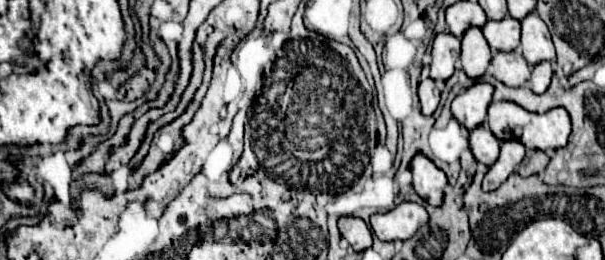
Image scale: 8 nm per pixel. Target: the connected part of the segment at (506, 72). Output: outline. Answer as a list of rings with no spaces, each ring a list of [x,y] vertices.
[[[513,50],[509,54],[497,52],[489,64],[489,74],[493,74],[497,80],[501,80],[507,86],[523,86],[529,80],[533,66],[525,62],[519,50]]]

